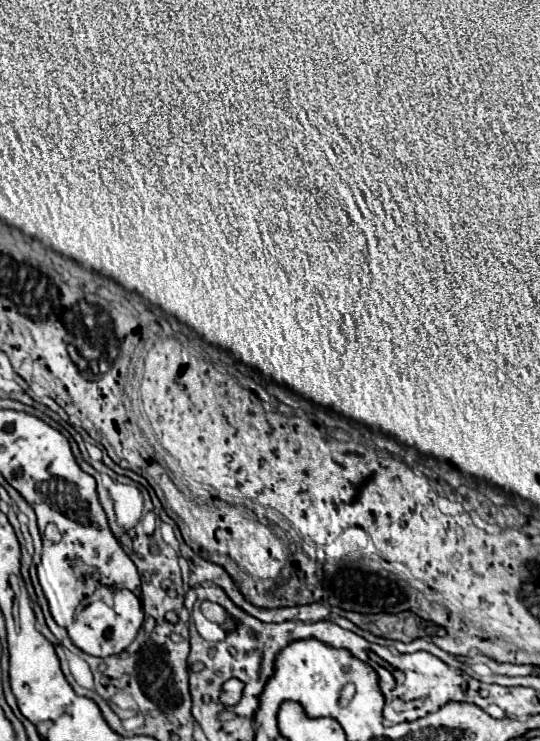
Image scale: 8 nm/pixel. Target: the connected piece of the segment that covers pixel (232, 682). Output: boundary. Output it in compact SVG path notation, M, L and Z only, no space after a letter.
M230 678L224 686L222 686L222 694L220 694L220 702L222 704L238 704L242 698L242 690L244 690L244 682L238 678Z

